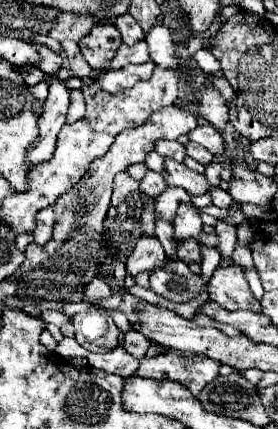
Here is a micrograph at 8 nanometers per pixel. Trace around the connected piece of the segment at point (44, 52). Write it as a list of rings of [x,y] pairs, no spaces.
[[[33,42],[33,44],[37,46],[37,52],[39,52],[39,60],[33,66],[37,66],[39,70],[43,70],[45,74],[53,74],[53,72],[57,72],[63,66],[63,60],[61,60],[61,56],[57,52],[49,50],[43,44],[37,44],[37,42]]]

